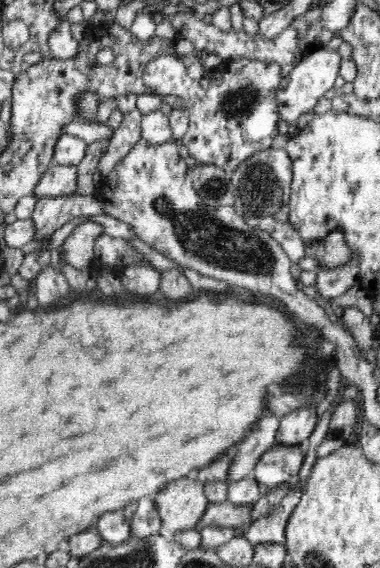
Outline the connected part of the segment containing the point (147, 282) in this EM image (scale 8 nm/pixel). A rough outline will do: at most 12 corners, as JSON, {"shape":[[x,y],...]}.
{"shape":[[130,262],[120,274],[125,290],[138,296],[159,292],[161,271]]}

